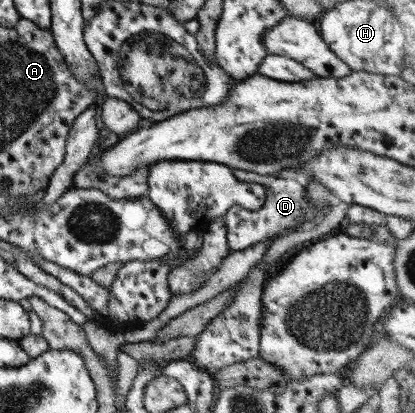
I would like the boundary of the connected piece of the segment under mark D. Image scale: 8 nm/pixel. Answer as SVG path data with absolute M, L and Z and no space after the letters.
M233 169L231 173L238 182L256 183L262 186L265 190L265 201L260 208L252 211L233 204L223 214L226 227L225 239L230 252L244 251L262 241L268 241L271 244L276 237L295 231L298 227L303 230L306 226L314 225L317 208L307 202L304 189L298 182L278 175L262 176L240 169Z

